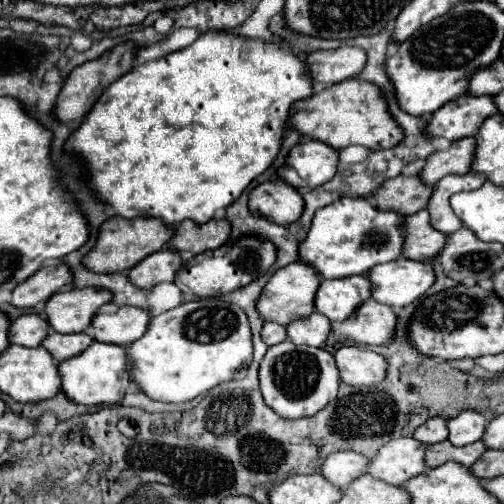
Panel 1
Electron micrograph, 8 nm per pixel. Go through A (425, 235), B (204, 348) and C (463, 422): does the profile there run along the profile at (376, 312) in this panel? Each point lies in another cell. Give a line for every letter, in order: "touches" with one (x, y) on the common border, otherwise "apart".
A: apart
B: apart
C: apart

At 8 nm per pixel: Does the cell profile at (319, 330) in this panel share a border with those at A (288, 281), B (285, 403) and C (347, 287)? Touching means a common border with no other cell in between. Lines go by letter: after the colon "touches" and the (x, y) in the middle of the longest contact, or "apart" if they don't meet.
A: touches (300, 318)
B: touches (303, 344)
C: touches (323, 315)

